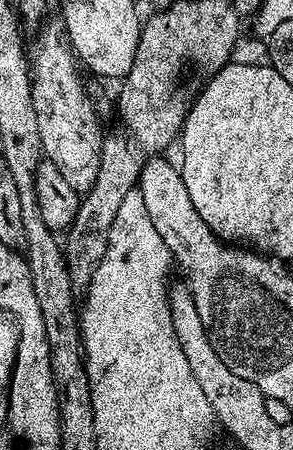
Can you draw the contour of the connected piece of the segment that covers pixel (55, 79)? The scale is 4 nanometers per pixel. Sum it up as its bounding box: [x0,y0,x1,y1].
[29,24,105,196]

